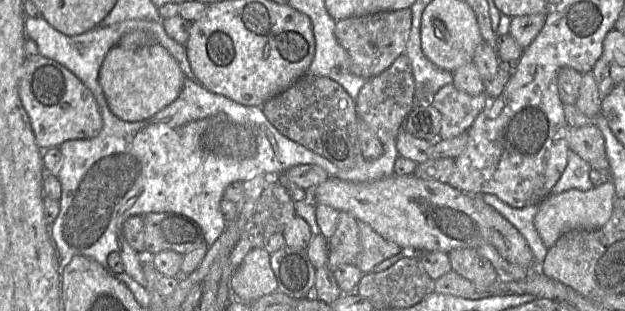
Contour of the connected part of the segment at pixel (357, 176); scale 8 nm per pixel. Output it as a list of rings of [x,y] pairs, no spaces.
[[[41,16],[33,17],[33,18],[28,17],[25,19],[26,39],[27,38],[32,39],[37,44],[38,52],[40,56],[54,60],[60,65],[67,68],[90,90],[90,92],[92,93],[92,95],[94,96],[98,104],[98,107],[100,109],[102,119],[103,119],[103,128],[97,137],[93,139],[89,139],[89,140],[69,140],[62,143],[62,145],[60,146],[60,150],[62,153],[62,165],[56,176],[58,180],[60,181],[61,189],[62,189],[62,195],[60,199],[60,212],[58,217],[54,221],[54,223],[49,228],[50,228],[50,236],[51,236],[52,242],[56,248],[57,254],[63,266],[66,265],[73,256],[83,255],[83,256],[87,256],[96,260],[98,263],[100,263],[103,266],[103,268],[111,276],[116,278],[116,272],[109,266],[107,261],[108,255],[112,252],[116,252],[120,254],[121,259],[124,263],[124,266],[125,266],[124,272],[128,274],[137,283],[139,283],[143,287],[146,287],[147,281],[143,271],[142,255],[136,252],[129,245],[129,243],[126,241],[126,239],[124,238],[122,234],[123,223],[131,216],[135,216],[135,215],[144,216],[148,213],[165,213],[165,212],[178,213],[178,214],[187,216],[193,219],[194,221],[196,221],[200,225],[203,231],[205,242],[210,247],[217,241],[217,239],[224,232],[227,226],[227,222],[221,211],[221,202],[224,199],[225,189],[227,188],[229,184],[233,182],[236,182],[236,181],[244,182],[254,176],[261,175],[261,174],[265,174],[267,176],[274,178],[275,176],[285,173],[287,170],[289,170],[290,168],[294,166],[308,165],[308,164],[315,164],[320,166],[329,174],[330,177],[337,177],[343,180],[353,181],[353,182],[371,182],[371,181],[376,181],[376,180],[390,177],[394,174],[394,163],[399,157],[399,153],[396,147],[396,140],[388,141],[387,144],[383,146],[384,152],[379,158],[375,160],[366,160],[363,158],[359,163],[357,163],[352,168],[340,169],[336,167],[333,163],[328,161],[326,158],[324,158],[323,156],[320,156],[312,152],[306,147],[282,135],[266,118],[266,116],[263,113],[262,107],[241,105],[223,95],[219,95],[207,90],[197,80],[190,80],[188,78],[186,78],[184,82],[184,86],[182,88],[182,91],[179,97],[172,104],[170,104],[169,106],[167,106],[166,108],[164,108],[163,110],[155,114],[152,118],[148,120],[140,121],[140,122],[134,122],[134,123],[124,122],[120,120],[111,112],[107,104],[107,100],[105,98],[105,95],[103,93],[103,90],[99,82],[99,72],[107,53],[118,44],[120,38],[124,34],[134,30],[148,30],[148,23],[150,22],[153,22],[153,21],[127,20],[122,23],[107,26],[107,27],[97,26],[96,28],[86,33],[83,33],[81,35],[67,36],[60,33],[56,29],[54,29]]]

